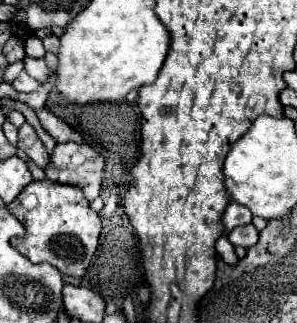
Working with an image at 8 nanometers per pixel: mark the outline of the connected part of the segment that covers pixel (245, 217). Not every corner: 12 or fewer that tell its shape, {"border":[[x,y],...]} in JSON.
{"border":[[231,201],[223,213],[225,233],[251,223],[251,211]]}

